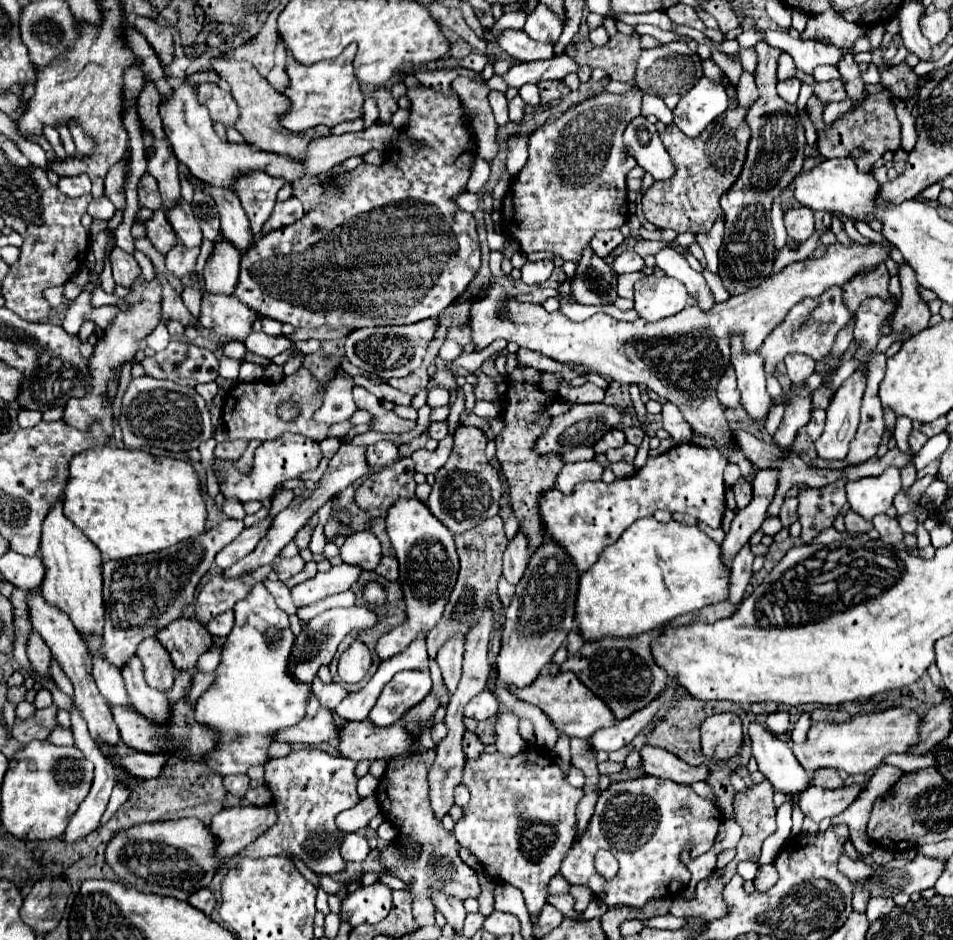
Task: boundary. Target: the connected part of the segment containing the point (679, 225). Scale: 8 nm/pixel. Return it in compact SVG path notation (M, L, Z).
M744 108L726 110L698 138L682 134L674 124L666 126L666 130L660 134L660 140L670 152L676 172L674 178L666 182L654 182L642 194L644 216L648 222L652 222L656 228L672 228L676 232L702 234L712 228L716 218L724 216L720 208L720 196L730 188L730 184L736 182L746 158L750 130L744 118Z

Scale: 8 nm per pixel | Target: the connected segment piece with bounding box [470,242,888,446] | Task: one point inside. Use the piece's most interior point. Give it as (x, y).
(681, 358)

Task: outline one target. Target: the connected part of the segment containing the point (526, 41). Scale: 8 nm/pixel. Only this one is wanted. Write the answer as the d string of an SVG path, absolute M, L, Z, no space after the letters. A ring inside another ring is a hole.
M484 28L486 40L496 40L512 58L520 62L534 62L534 60L546 60L554 56L554 44L552 42L534 42L524 34L524 30L506 30L500 40L488 34L488 28Z

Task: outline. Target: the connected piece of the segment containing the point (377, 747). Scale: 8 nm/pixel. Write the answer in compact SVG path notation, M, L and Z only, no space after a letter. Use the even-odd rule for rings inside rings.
M368 720L362 722L346 722L340 728L340 744L338 744L338 752L344 758L350 760L390 760L402 754L414 754L414 742L410 742L410 734L406 734L406 728L392 724L388 728L376 728L372 726Z

